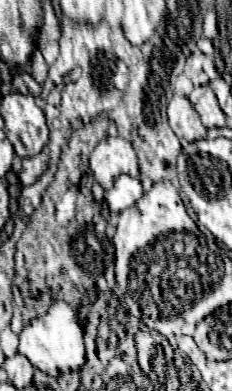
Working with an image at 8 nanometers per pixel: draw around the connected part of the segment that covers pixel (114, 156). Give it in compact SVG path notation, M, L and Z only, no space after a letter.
M106 137L90 155L90 169L102 189L110 189L118 175L138 177L138 159L132 143L122 137Z

